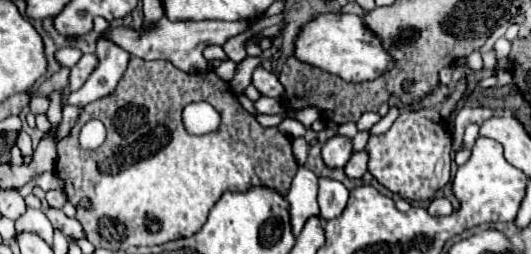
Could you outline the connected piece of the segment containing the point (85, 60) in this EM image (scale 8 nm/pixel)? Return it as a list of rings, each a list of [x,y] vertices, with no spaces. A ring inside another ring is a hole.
[[[90,53],[90,55],[84,55],[84,57],[70,69],[68,87],[62,91],[62,107],[66,105],[68,95],[70,95],[72,91],[80,89],[80,87],[86,83],[86,79],[88,79],[90,73],[96,69],[96,65],[98,65],[98,57],[96,57],[94,53]]]

